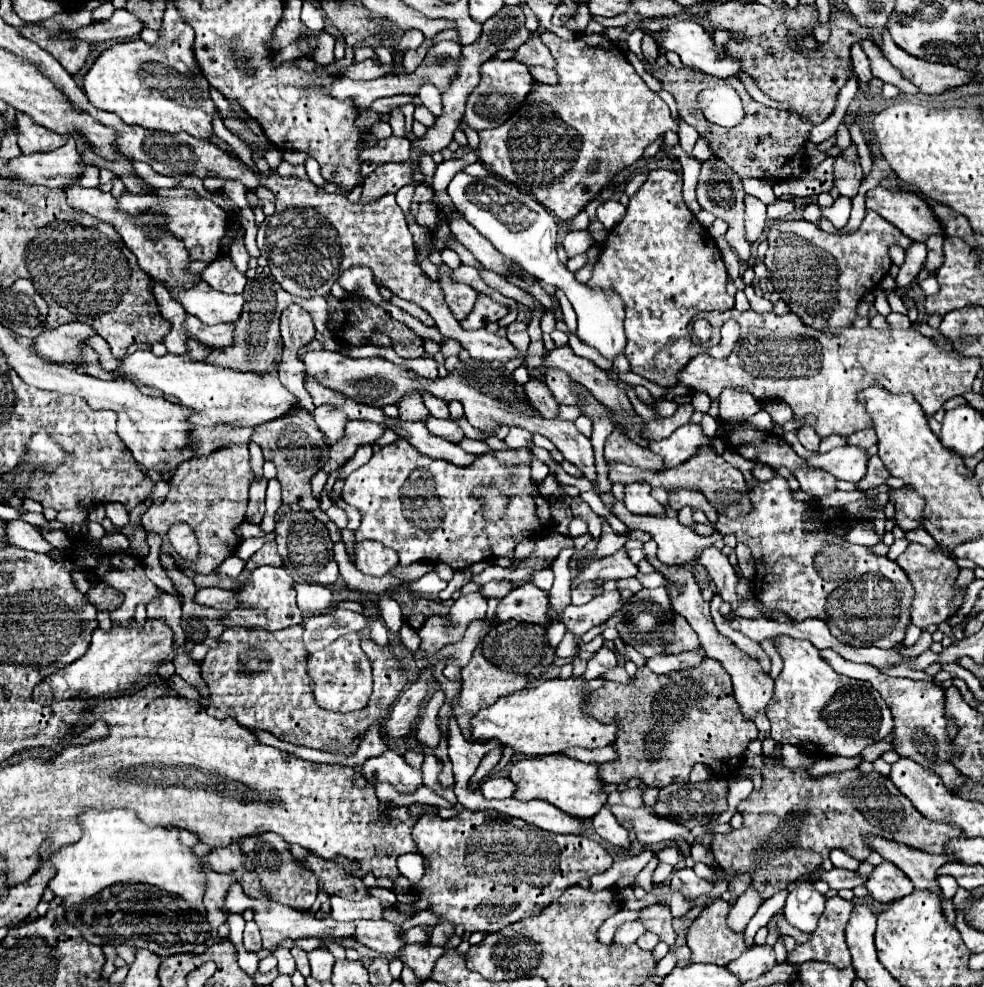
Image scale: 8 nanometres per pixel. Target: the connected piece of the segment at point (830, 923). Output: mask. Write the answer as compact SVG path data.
M840 896L826 898L826 908L818 920L818 928L810 934L808 942L796 944L796 948L788 952L786 962L800 966L808 960L822 960L834 968L848 968L850 950L844 942L844 926L850 918L850 908L852 902L842 900Z

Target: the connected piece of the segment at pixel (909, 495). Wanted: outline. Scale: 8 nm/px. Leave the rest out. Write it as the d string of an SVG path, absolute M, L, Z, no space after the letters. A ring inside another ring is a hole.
M908 486L906 492L892 490L890 500L895 505L895 519L905 532L914 530L922 523L922 498Z

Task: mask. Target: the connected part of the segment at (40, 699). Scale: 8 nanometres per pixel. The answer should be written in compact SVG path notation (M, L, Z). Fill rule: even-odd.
M146 620L144 630L140 630L134 622L130 628L118 628L112 626L110 632L102 632L100 628L92 634L90 646L86 654L62 670L46 676L40 684L36 684L32 700L38 704L54 704L60 700L76 698L80 694L86 694L88 698L102 698L106 694L122 694L126 690L132 690L138 680L150 674L158 662L164 662L172 654L172 632L166 628L164 622L158 620Z

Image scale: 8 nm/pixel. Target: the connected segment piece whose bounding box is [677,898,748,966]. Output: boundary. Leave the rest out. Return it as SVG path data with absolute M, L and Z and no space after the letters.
M716 898L710 906L706 906L700 916L694 920L694 924L690 926L688 930L688 946L692 950L691 958L688 961L678 961L677 966L687 966L688 964L700 963L700 962L712 962L712 964L718 964L718 966L724 966L728 964L730 960L738 958L742 952L748 950L746 946L746 940L744 940L744 934L742 932L736 932L732 930L728 924L726 924L726 918L728 918L728 912L730 912L730 904L724 902L722 898Z

